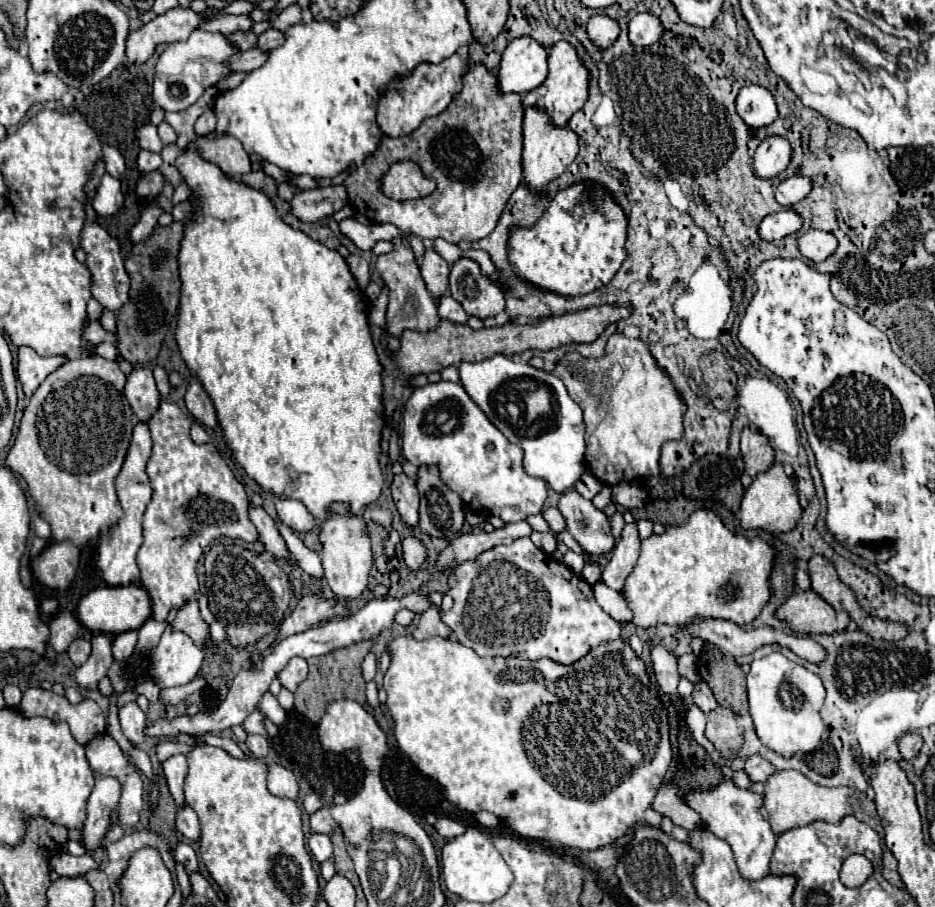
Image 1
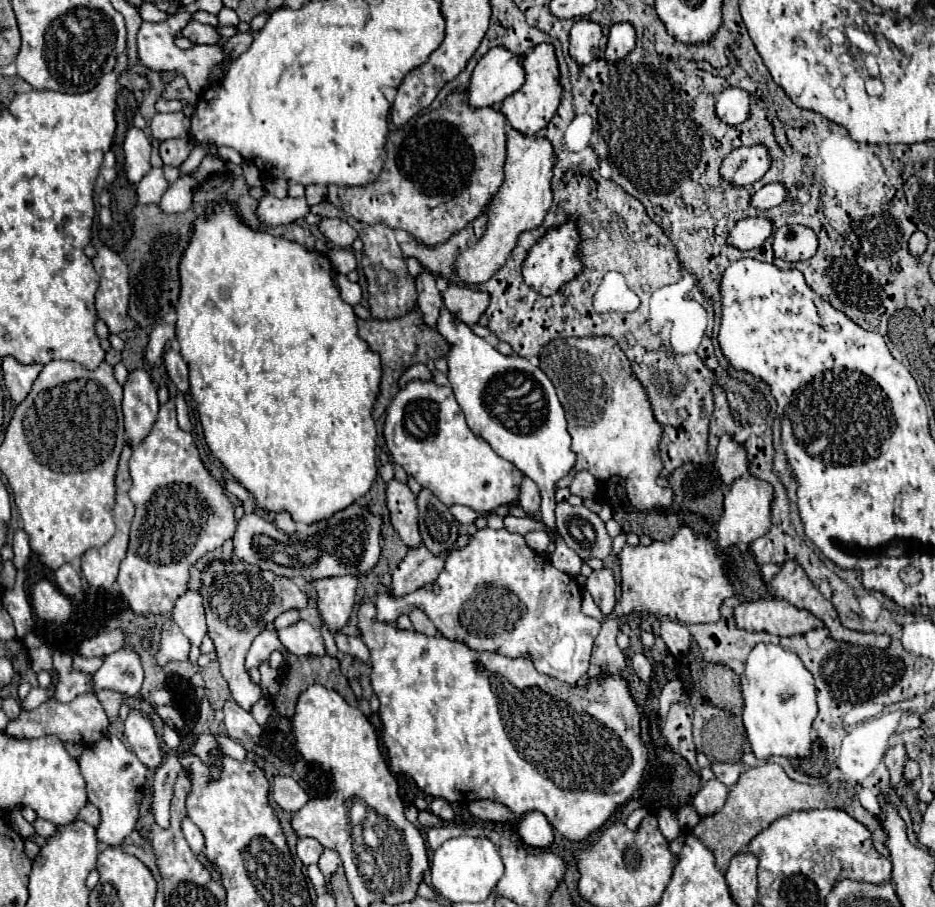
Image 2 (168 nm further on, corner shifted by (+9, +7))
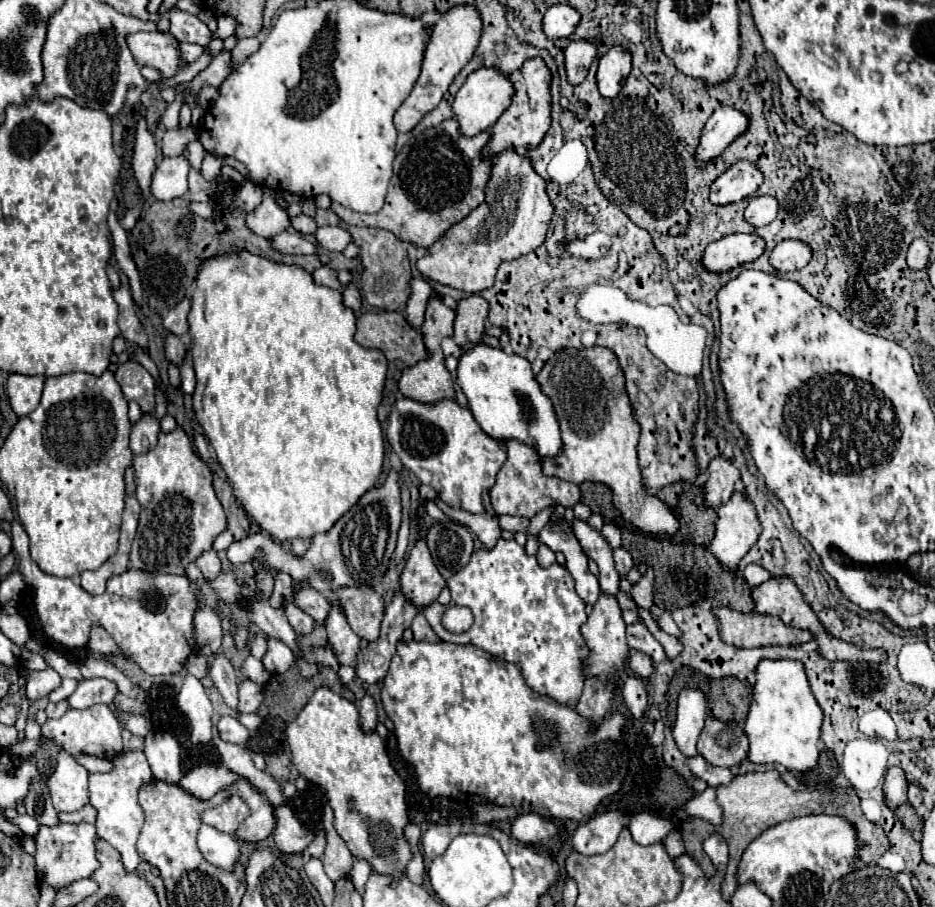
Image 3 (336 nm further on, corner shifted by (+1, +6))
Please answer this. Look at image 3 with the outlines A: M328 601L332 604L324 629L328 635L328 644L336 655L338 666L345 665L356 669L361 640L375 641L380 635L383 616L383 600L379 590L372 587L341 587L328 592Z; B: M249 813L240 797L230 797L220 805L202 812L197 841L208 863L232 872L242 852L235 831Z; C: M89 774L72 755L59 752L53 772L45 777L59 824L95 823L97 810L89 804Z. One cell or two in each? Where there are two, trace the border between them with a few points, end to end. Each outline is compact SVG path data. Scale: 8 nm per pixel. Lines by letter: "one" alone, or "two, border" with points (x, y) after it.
A: two, border (332, 604), (335, 603), (344, 612), (344, 617), (350, 628), (362, 638)
B: two, border (202, 824), (210, 824), (235, 837)
C: two, border (88, 804), (76, 810), (56, 812)

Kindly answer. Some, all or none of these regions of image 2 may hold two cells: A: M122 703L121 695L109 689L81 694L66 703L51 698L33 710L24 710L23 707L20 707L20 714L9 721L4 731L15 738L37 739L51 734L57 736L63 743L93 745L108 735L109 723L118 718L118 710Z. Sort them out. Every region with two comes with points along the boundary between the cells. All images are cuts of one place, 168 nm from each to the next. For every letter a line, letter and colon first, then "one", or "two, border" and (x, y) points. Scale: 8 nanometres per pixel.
A: two, border (95, 693), (94, 695), (110, 720)

